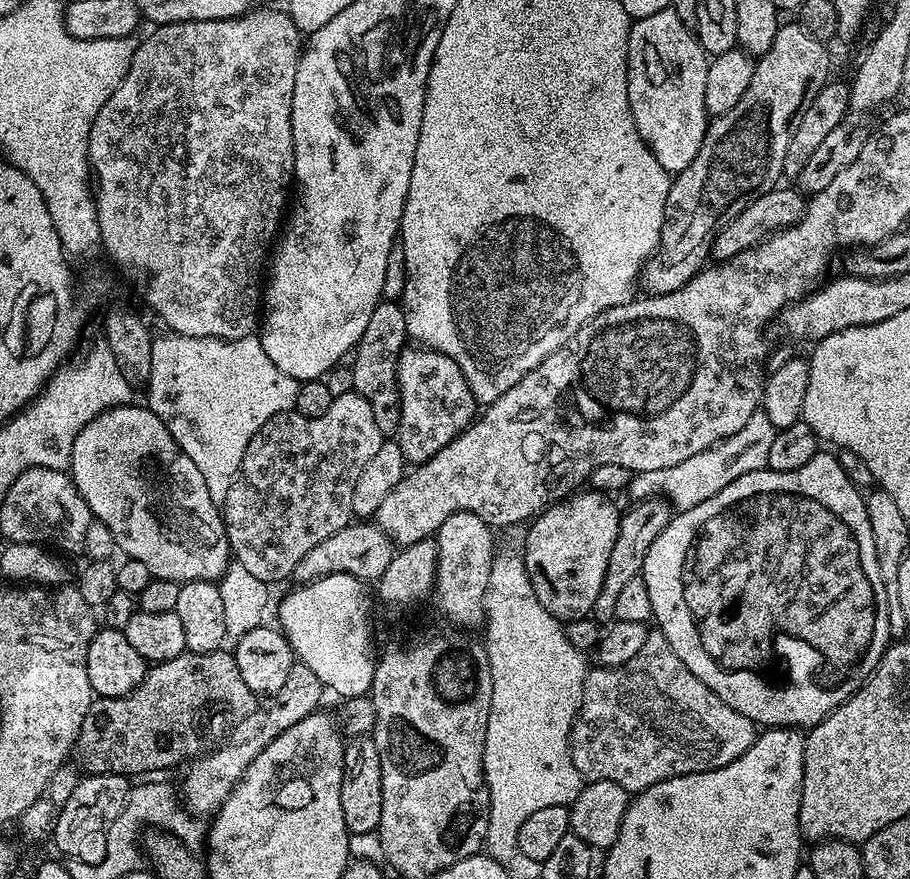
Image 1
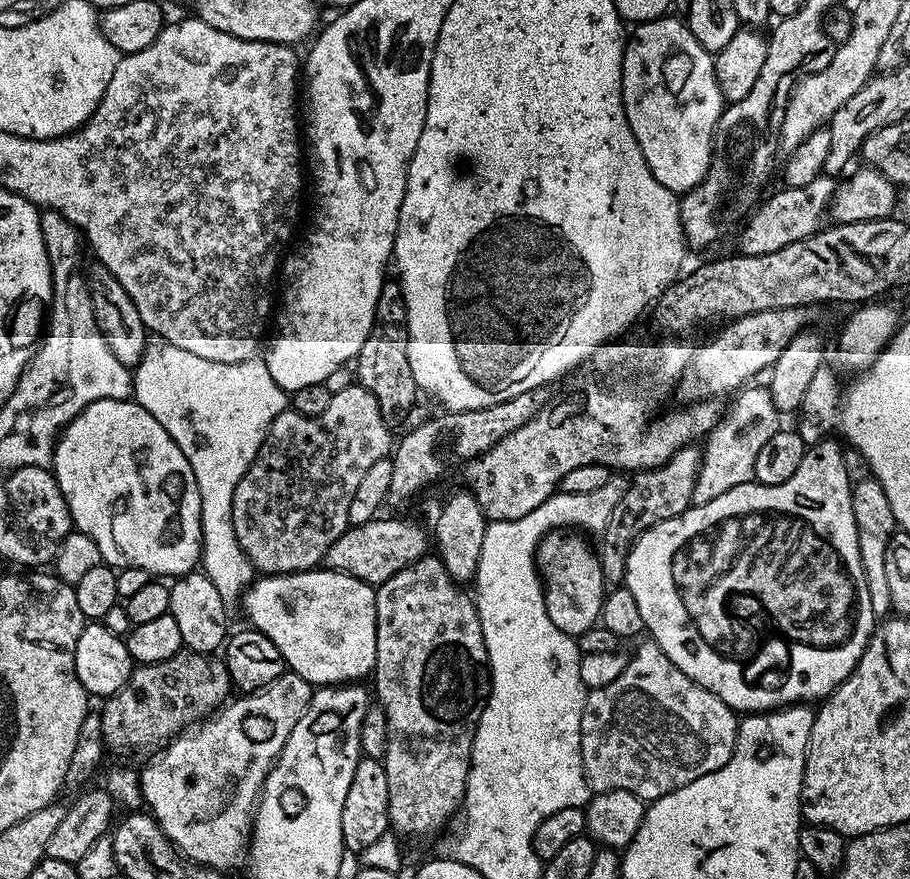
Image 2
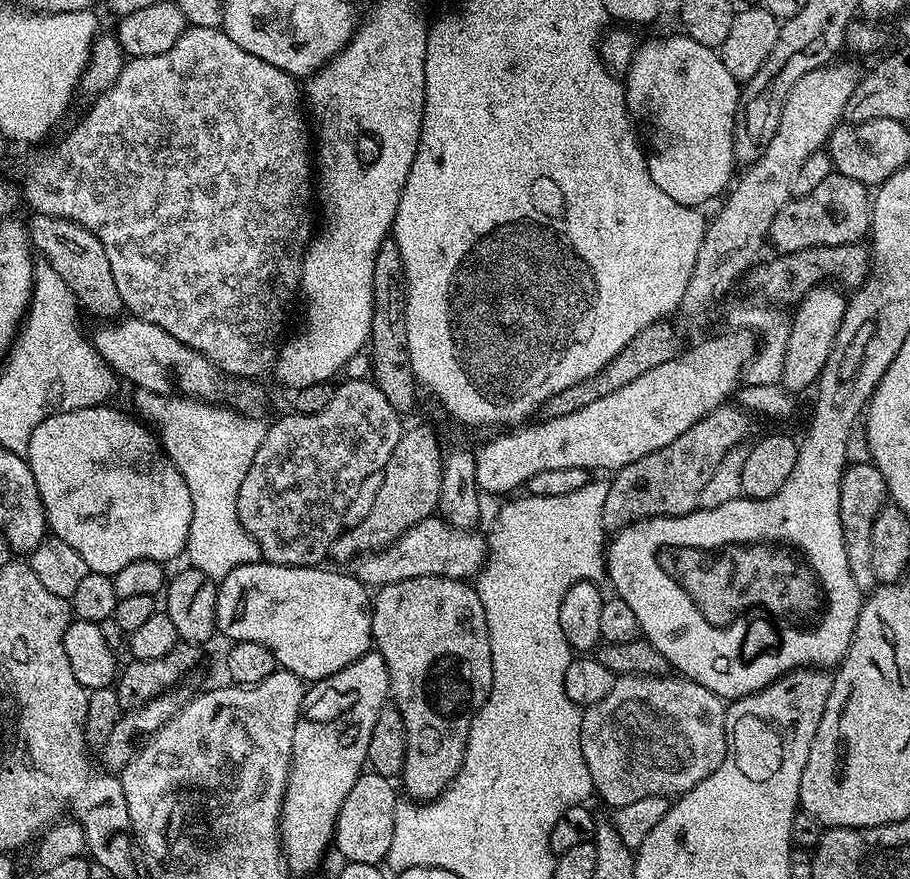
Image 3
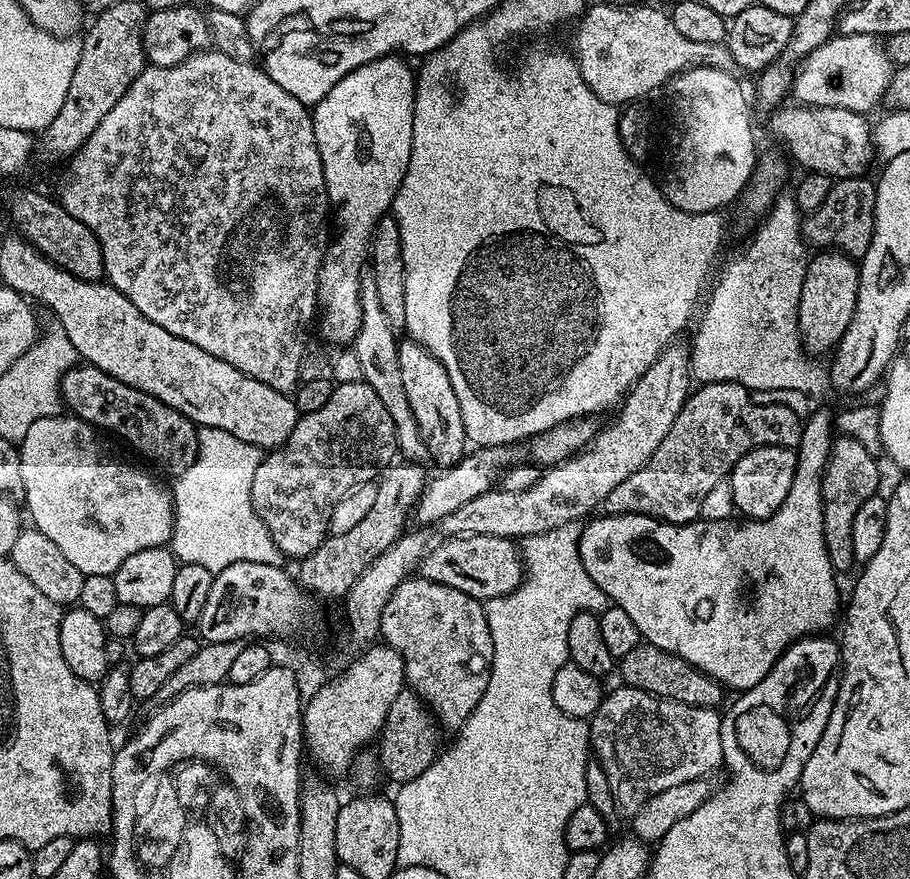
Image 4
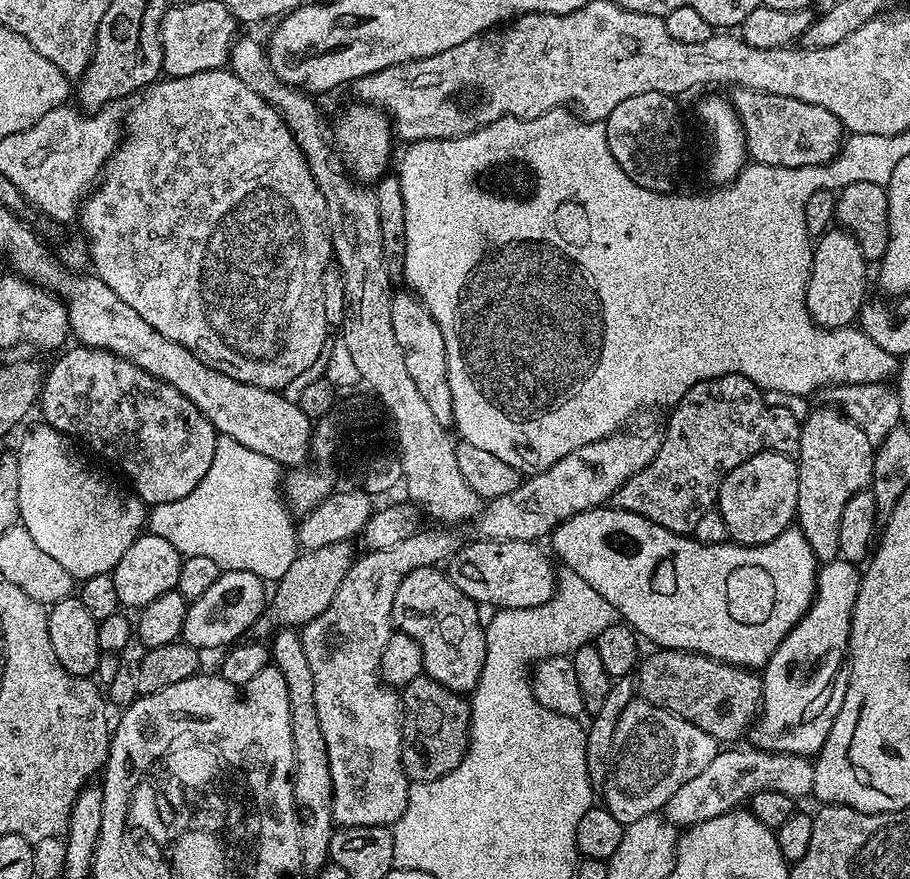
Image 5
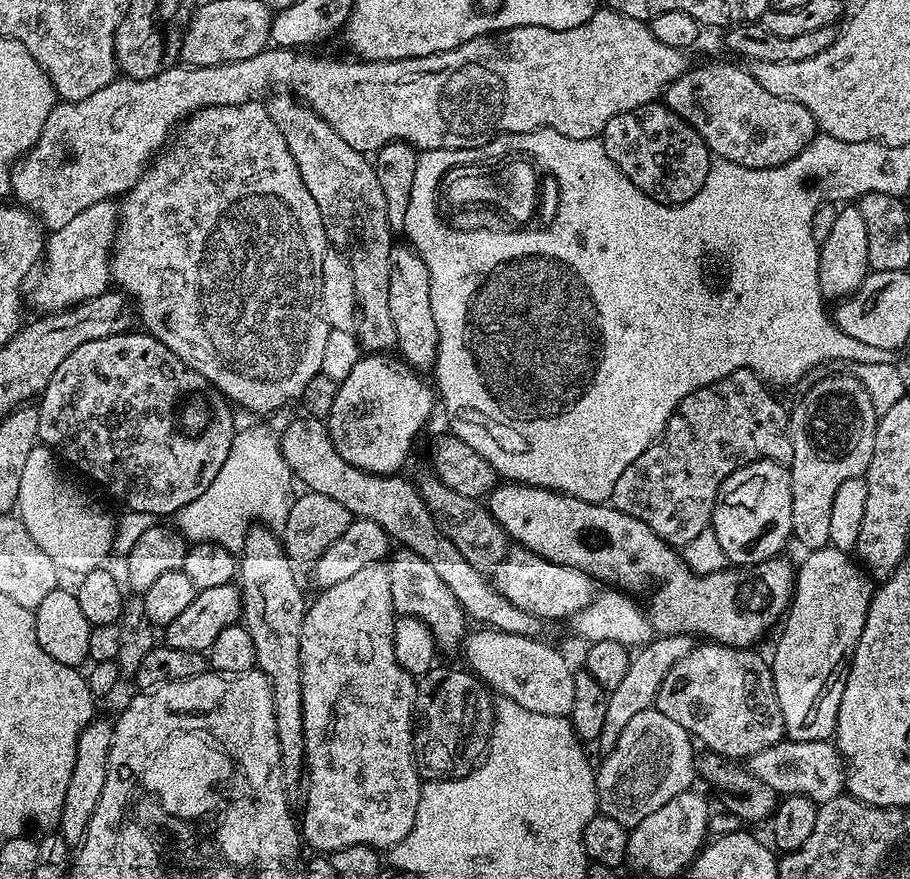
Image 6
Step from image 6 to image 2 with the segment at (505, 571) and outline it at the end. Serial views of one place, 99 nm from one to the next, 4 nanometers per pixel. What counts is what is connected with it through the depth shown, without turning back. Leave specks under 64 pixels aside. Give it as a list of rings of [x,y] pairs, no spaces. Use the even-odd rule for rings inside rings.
[[[377,518],[365,524],[354,524],[348,527],[338,538],[338,542],[334,542],[334,546],[330,546],[330,550],[326,550],[322,561],[323,567],[333,570],[342,570],[362,582],[379,586],[386,583],[390,578],[394,578],[394,574],[398,574],[398,570],[402,570],[406,565],[418,562],[418,558],[429,555],[430,548],[428,548],[428,540],[430,544],[430,536],[428,532],[427,536],[412,520],[384,519],[385,518]]]

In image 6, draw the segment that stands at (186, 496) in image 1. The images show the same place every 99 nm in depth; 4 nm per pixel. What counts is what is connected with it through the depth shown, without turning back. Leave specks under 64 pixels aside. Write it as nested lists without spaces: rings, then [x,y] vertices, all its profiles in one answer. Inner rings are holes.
[[[37,446],[30,450],[30,456],[26,458],[26,467],[22,469],[22,486],[18,486],[16,508],[26,530],[30,530],[30,538],[34,538],[34,542],[38,542],[38,546],[42,546],[42,550],[46,550],[46,554],[50,554],[57,569],[61,573],[73,572],[73,577],[79,578],[105,563],[104,559],[107,558],[108,551],[110,554],[114,548],[116,525],[114,516],[103,512],[82,489],[75,488],[60,473],[59,467],[61,468],[61,465],[51,448]]]

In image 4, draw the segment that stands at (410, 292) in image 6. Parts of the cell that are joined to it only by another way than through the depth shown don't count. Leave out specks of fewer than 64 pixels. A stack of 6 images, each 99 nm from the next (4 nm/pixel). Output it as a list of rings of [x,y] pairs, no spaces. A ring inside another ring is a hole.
[[[407,339],[399,341],[398,350],[398,366],[402,366],[402,387],[406,389],[406,398],[418,422],[428,456],[438,464],[437,467],[448,469],[461,460],[468,448],[458,396],[446,374],[446,366],[442,366],[435,354],[423,348],[416,339]]]

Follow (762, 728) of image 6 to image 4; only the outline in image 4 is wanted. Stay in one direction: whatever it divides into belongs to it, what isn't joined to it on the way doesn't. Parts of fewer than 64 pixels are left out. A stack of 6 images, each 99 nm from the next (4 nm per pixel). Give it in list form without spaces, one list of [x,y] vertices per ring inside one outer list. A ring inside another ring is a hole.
[[[641,642],[630,650],[630,654],[619,657],[618,676],[629,688],[637,688],[657,696],[660,700],[673,700],[679,704],[690,704],[697,708],[717,707],[720,699],[726,695],[725,689],[712,677],[699,672],[690,662],[686,662],[678,654],[670,654],[650,642]]]

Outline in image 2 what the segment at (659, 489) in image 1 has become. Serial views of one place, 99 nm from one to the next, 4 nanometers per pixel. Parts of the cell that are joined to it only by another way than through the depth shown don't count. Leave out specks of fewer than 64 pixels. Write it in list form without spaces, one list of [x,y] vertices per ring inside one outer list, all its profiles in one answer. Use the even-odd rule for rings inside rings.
[[[745,386],[735,393],[732,410],[721,417],[715,428],[708,433],[706,441],[702,446],[702,459],[700,462],[700,473],[694,486],[692,495],[693,504],[705,504],[713,498],[726,494],[726,490],[734,490],[734,486],[751,484],[754,480],[754,462],[758,462],[758,453],[762,451],[762,446],[774,438],[776,432],[781,431],[782,413],[774,406],[774,398],[770,398],[767,387],[752,388],[756,386]]]

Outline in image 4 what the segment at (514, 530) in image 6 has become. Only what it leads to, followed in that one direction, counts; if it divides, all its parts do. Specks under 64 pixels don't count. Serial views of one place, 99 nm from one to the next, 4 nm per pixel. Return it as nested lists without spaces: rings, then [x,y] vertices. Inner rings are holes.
[[[813,411],[812,415],[804,420],[804,433],[800,439],[800,447],[796,452],[796,473],[794,482],[790,486],[790,494],[786,494],[786,502],[778,506],[778,510],[765,520],[750,520],[747,518],[733,518],[730,520],[694,520],[690,524],[668,524],[665,520],[655,520],[652,516],[639,516],[638,514],[622,514],[610,516],[607,514],[597,515],[583,527],[580,534],[580,561],[586,566],[586,574],[594,578],[594,586],[608,595],[609,601],[615,607],[626,610],[630,619],[638,626],[643,639],[666,650],[670,654],[678,654],[686,662],[694,665],[699,672],[704,672],[712,677],[725,689],[747,690],[753,688],[778,662],[778,658],[792,644],[803,640],[806,636],[827,633],[832,623],[837,623],[842,612],[842,596],[836,589],[838,573],[832,568],[830,554],[826,546],[826,538],[822,534],[822,482],[824,471],[828,465],[828,459],[832,453],[834,443],[834,416],[830,411]]]

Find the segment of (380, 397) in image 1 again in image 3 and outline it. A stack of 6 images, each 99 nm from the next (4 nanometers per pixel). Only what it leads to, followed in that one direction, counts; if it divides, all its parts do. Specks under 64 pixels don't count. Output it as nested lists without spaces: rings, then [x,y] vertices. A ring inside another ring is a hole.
[[[389,238],[378,246],[378,258],[374,258],[374,286],[372,287],[372,335],[370,337],[371,375],[373,384],[386,394],[386,402],[394,406],[397,414],[405,414],[416,404],[418,377],[414,374],[408,353],[406,334],[406,306],[408,284],[404,281],[402,250],[398,250],[395,239]]]

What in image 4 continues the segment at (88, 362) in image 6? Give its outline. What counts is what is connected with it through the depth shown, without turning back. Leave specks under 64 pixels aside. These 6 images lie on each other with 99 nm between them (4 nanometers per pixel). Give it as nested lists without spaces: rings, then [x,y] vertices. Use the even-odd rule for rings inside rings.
[[[77,366],[62,378],[60,395],[63,407],[71,415],[85,420],[101,433],[113,432],[146,459],[164,468],[173,468],[173,473],[183,472],[194,462],[200,445],[197,425],[142,390],[134,390],[134,386],[126,386],[126,382],[118,382],[118,378],[110,378],[110,374],[97,368]]]

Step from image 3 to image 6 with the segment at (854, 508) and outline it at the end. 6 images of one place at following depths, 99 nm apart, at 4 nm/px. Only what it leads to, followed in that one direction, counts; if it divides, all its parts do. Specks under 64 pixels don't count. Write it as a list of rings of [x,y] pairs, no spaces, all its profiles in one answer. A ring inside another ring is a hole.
[[[851,374],[828,376],[818,381],[796,405],[791,405],[788,433],[794,454],[790,465],[790,522],[795,543],[800,543],[804,550],[829,547],[830,509],[834,507],[834,494],[838,494],[838,486],[842,486],[842,482],[867,472],[874,454],[877,419],[878,413],[874,410],[874,402],[870,402],[870,394],[866,394],[866,386],[862,386],[860,379]]]

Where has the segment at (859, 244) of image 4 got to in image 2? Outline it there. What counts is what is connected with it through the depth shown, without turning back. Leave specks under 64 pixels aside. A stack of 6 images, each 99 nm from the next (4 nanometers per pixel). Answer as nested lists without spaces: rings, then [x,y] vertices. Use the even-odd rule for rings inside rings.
[[[816,174],[806,186],[797,188],[784,186],[781,187],[781,192],[774,193],[769,200],[761,199],[743,225],[744,237],[740,240],[739,255],[774,254],[774,250],[782,250],[782,246],[790,246],[790,242],[798,242],[819,232],[825,223],[826,213],[829,211],[837,187],[837,181],[833,177],[827,174]]]

